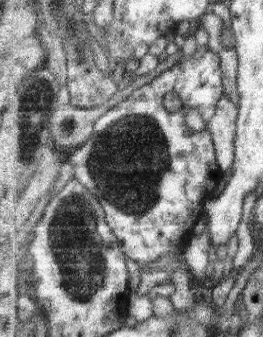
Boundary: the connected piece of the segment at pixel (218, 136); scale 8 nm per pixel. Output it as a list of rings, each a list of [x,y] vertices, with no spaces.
[[[223,98],[220,108],[213,120],[207,122],[207,128],[215,137],[218,159],[226,170],[233,168],[237,160],[238,122],[240,119],[240,103],[231,98]]]

